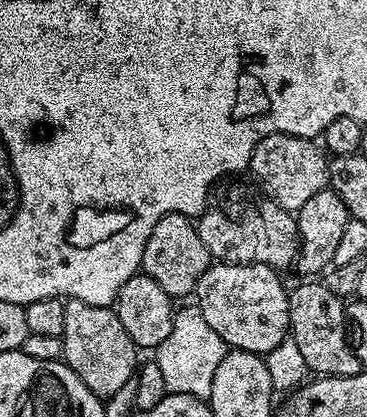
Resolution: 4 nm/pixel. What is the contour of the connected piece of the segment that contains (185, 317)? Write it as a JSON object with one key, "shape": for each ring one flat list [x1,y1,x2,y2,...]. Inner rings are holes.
{"shape":[[196,305,182,306,175,312,172,332,154,353,154,360,163,372,167,392,191,394,207,398,211,391,212,379,216,369,226,357,228,347,216,331,205,322,203,313]]}

